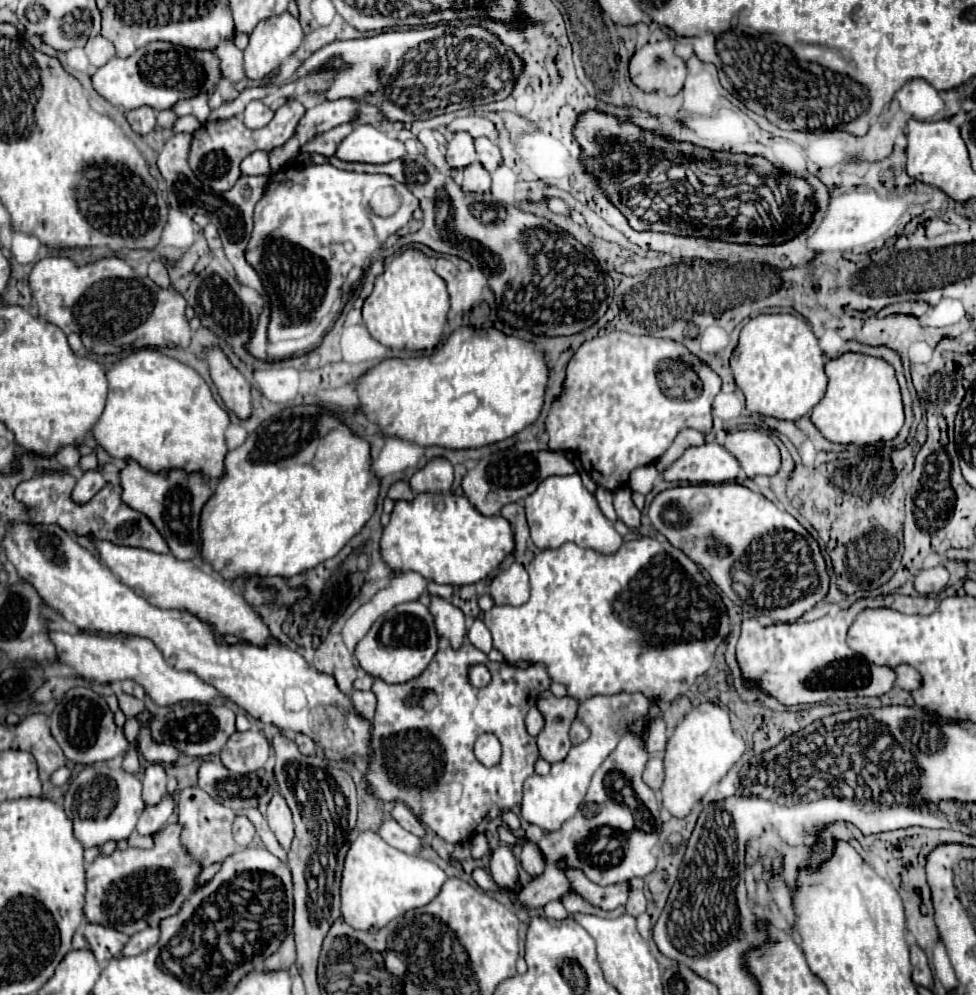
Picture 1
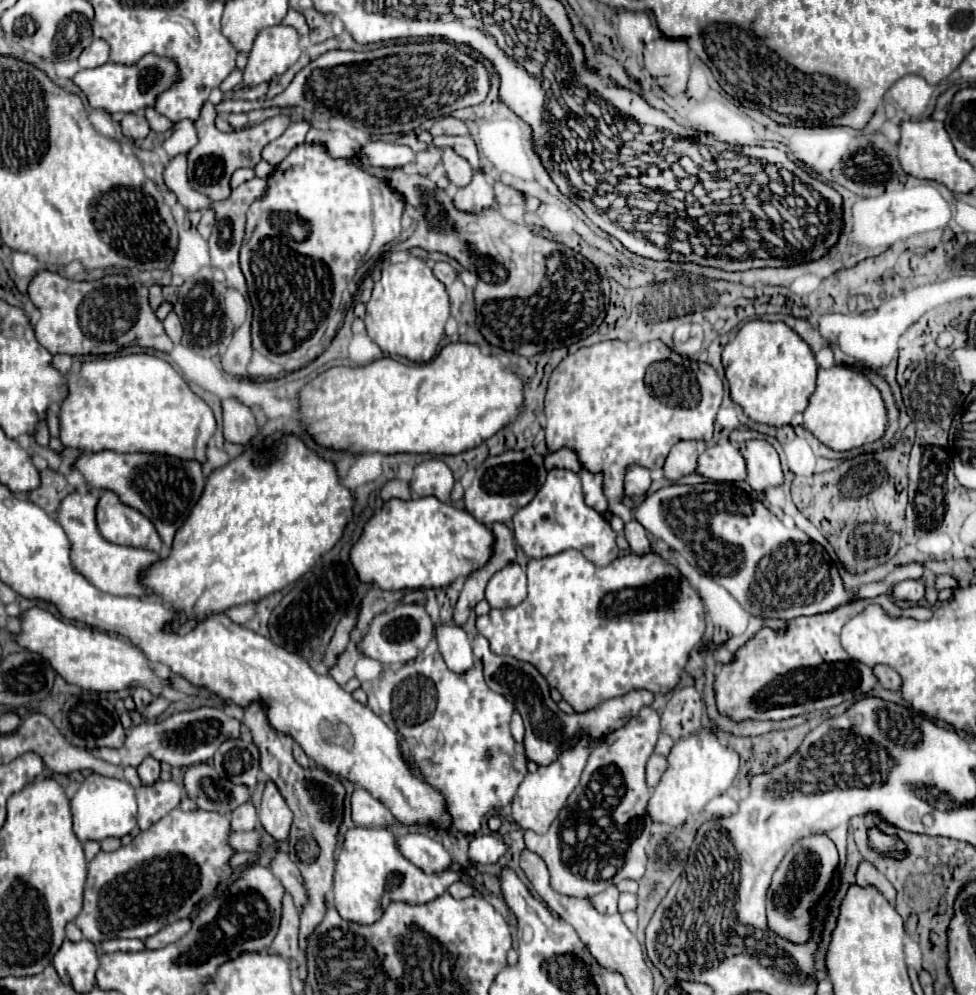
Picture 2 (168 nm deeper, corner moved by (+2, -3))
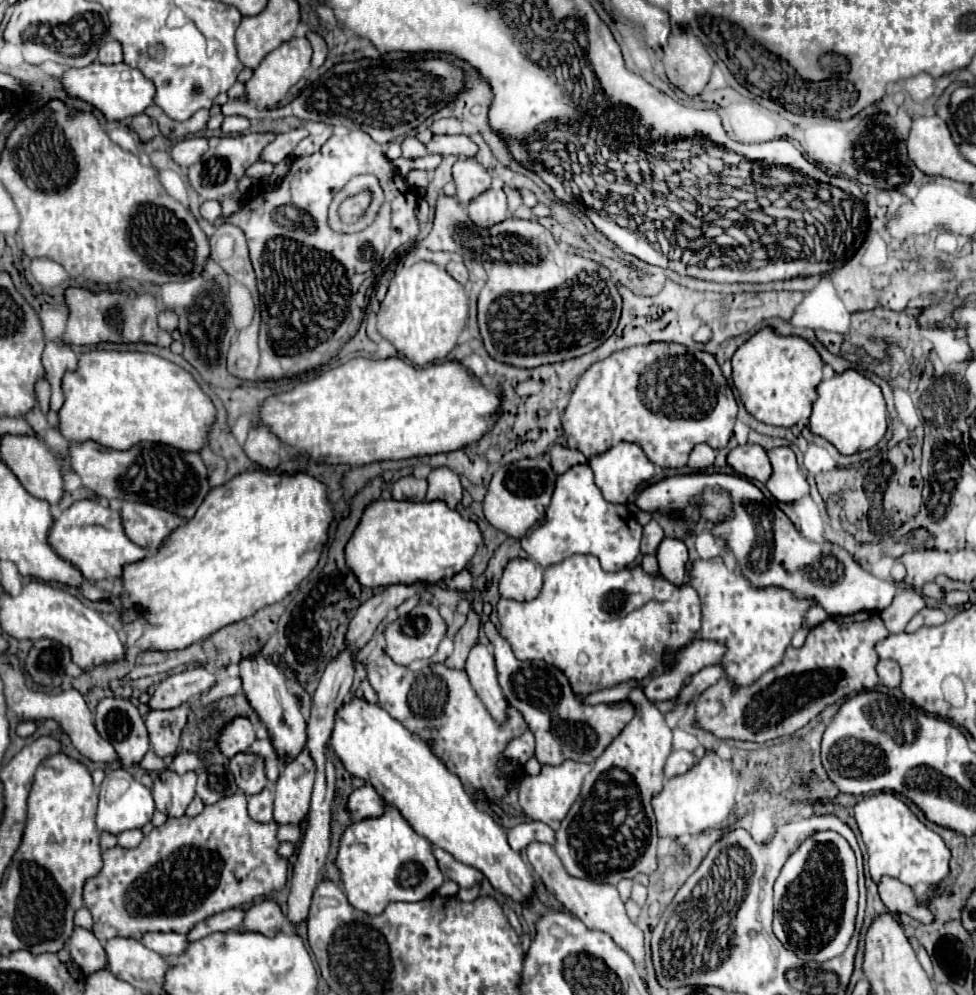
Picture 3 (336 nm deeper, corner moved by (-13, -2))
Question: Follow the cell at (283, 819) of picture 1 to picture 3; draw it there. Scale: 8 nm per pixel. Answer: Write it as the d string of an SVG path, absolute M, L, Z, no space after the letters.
M307 749L285 763L275 787L275 821L279 825L301 823L305 819L309 811L313 779L315 763L311 763Z

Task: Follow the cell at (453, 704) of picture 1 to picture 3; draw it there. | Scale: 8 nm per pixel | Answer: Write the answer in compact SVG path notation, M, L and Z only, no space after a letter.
M391 661L387 663L387 673L379 673L375 665L367 665L365 671L379 697L379 705L391 717L401 721L411 733L431 743L433 755L439 757L447 769L461 779L469 795L483 789L489 799L503 797L511 789L511 783L521 779L521 773L517 773L513 781L501 779L497 765L505 745L527 729L523 717L519 711L509 707L507 723L495 723L477 693L471 689L465 671L451 671L449 667L443 667L443 663L433 663L423 671L411 671L409 667L401 667Z

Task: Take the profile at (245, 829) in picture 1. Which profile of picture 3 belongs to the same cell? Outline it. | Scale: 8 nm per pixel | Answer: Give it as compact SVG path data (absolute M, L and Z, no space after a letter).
M269 787L249 797L249 815L259 823L273 821L273 793Z

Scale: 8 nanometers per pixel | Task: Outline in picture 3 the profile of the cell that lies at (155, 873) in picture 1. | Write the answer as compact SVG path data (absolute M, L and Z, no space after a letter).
M235 793L227 799L221 799L219 803L213 803L211 807L205 807L197 817L169 817L161 827L155 827L141 843L139 847L135 849L125 849L125 847L111 847L107 851L103 851L103 869L95 875L95 877L89 877L85 887L83 887L83 903L85 907L91 911L93 915L93 935L101 941L101 943L107 943L107 939L113 939L113 937L131 937L131 939L139 939L141 935L149 933L149 931L175 931L175 933L189 933L191 927L195 927L199 921L215 915L215 913L221 913L221 911L227 911L227 909L233 909L233 907L239 907L239 905L245 905L245 903L251 903L253 899L257 897L267 897L271 895L273 891L279 891L285 887L287 883L287 859L281 857L277 853L279 849L279 839L277 839L277 829L279 825L275 821L269 821L269 823L257 823L253 821L249 815L247 815L247 797L243 793Z

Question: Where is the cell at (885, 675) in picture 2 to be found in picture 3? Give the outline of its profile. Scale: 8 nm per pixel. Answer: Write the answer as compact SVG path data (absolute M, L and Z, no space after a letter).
M879 661L877 675L879 675L879 681L889 689L899 687L899 683L901 683L901 669L895 661Z

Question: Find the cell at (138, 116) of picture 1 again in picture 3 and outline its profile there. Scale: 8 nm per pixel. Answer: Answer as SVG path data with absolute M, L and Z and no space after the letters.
M145 113L135 115L129 127L139 135L139 139L141 139L143 143L145 143L145 141L151 141L153 137L159 135L159 127L157 127L157 123L155 123L151 117L147 117Z

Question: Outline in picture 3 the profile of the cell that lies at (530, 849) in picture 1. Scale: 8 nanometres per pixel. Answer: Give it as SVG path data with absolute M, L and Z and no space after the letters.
M533 841L527 845L525 849L529 863L533 865L535 873L541 877L541 881L545 883L545 887L557 897L557 901L569 911L573 913L577 919L581 919L589 929L601 929L607 935L611 935L615 939L615 943L619 943L619 947L623 947L623 951L627 951L631 955L631 959L635 961L635 965L643 965L643 957L645 957L645 947L643 947L643 931L639 931L639 927L627 917L623 901L617 893L617 889L609 883L595 883L591 879L579 879L573 877L565 871L561 859L557 857L555 849L547 843L539 843Z

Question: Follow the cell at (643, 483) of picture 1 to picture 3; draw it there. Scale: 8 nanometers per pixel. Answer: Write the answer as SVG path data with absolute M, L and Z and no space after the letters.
M619 443L605 453L597 453L589 457L587 465L595 473L595 485L601 489L603 497L611 503L627 503L627 499L635 493L635 489L655 475L655 465L643 455L643 449L635 443Z

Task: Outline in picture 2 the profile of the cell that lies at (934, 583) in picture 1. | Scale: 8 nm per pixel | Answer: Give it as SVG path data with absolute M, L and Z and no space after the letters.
M904 580L894 586L894 598L908 600L908 602L918 602L926 594L926 584L922 580Z

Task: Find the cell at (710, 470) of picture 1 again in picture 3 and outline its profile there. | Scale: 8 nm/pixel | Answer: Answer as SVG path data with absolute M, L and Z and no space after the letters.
M753 443L731 449L729 455L727 455L727 463L739 475L745 475L751 481L765 483L773 473L767 451L761 445L753 445Z

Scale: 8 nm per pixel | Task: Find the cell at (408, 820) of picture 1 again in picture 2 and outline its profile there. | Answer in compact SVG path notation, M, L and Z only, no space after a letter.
M356 788L352 794L352 820L356 826L396 824L396 818L392 816L392 812L364 788Z

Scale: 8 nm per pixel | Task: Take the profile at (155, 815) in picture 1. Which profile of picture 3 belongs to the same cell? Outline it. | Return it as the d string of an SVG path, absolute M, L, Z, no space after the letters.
M175 771L159 773L159 779L155 779L153 787L153 799L157 809L169 817L185 815L187 805L195 797L195 781L197 773L185 775L179 775Z

